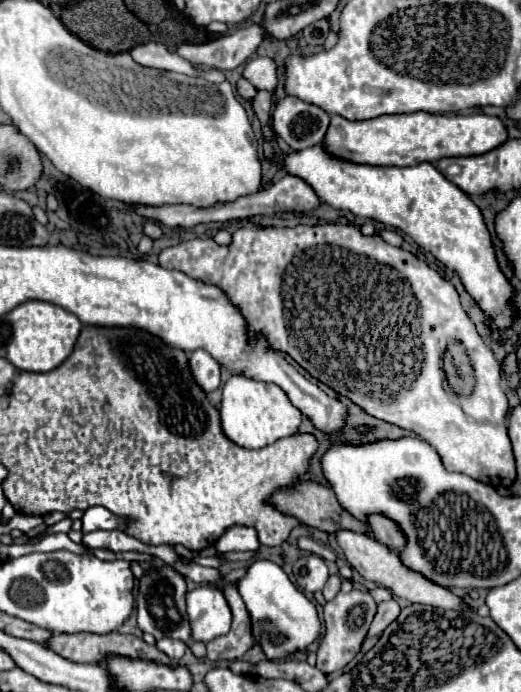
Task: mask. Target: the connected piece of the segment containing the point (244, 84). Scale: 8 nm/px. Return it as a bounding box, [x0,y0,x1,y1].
[236,76,256,100]

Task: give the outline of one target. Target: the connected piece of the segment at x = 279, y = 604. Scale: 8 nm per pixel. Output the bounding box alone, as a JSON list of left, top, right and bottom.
[236,560,322,660]

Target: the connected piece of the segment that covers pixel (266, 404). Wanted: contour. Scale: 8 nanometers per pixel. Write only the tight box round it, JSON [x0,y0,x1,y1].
[220,374,302,448]

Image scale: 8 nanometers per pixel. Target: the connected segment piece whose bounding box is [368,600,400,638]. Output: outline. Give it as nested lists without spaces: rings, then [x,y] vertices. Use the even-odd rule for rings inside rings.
[[[396,600],[380,602],[380,604],[378,604],[378,612],[376,612],[376,616],[374,616],[374,620],[372,620],[372,626],[370,626],[370,630],[368,630],[368,638],[370,638],[370,636],[376,636],[376,634],[382,634],[384,628],[398,618],[398,614],[400,614],[400,606],[398,606]]]

